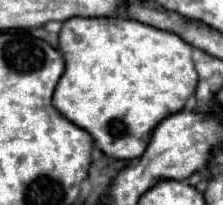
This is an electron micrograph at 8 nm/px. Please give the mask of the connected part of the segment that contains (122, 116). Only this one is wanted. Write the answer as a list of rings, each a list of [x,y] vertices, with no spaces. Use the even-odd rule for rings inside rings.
[[[72,17],[68,19],[64,25],[62,25],[62,31],[60,31],[60,53],[64,55],[64,61],[66,61],[66,71],[64,75],[60,77],[58,85],[56,85],[56,91],[54,91],[54,99],[52,99],[52,105],[68,119],[72,121],[74,125],[78,125],[80,129],[88,131],[94,139],[94,145],[96,149],[100,149],[104,155],[112,157],[112,159],[138,159],[142,157],[148,141],[150,141],[150,135],[152,135],[152,129],[168,115],[172,113],[178,113],[180,109],[184,109],[188,97],[194,95],[196,91],[196,85],[198,85],[198,73],[196,73],[196,67],[194,67],[194,59],[192,59],[192,47],[176,33],[170,33],[170,31],[162,31],[162,29],[156,29],[156,27],[150,27],[146,23],[140,23],[140,21],[132,21],[132,19],[120,19],[120,17]]]

